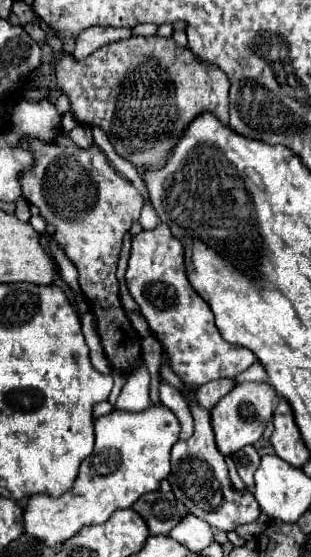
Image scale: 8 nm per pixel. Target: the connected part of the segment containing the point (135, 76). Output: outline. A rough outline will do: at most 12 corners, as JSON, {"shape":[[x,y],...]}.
{"shape":[[158,35],[52,51],[74,119],[136,169],[190,121],[228,125],[228,77]]}

